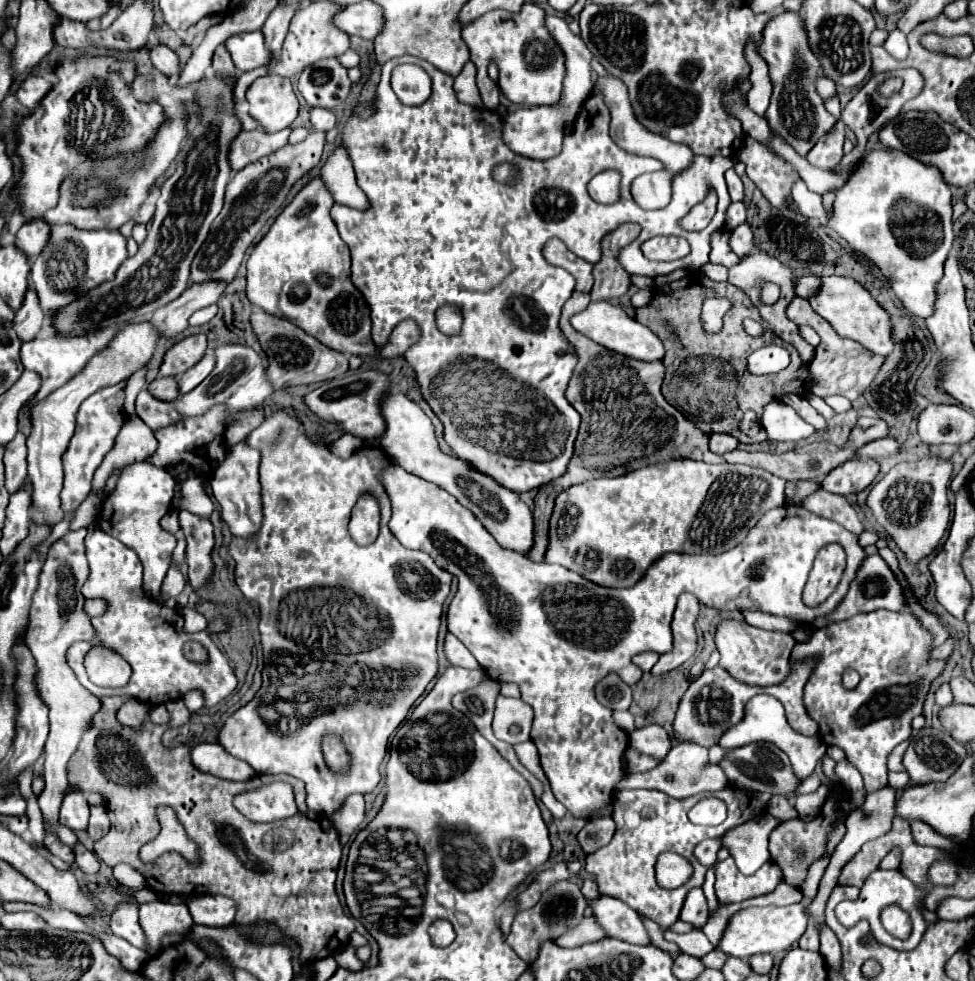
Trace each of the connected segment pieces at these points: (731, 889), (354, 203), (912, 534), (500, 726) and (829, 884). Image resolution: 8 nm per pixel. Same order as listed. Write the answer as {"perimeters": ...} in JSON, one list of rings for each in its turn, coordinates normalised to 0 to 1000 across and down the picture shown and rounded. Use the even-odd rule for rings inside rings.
{"perimeters":[[[[748,875],[746,879],[735,881],[733,911],[739,919],[760,919],[764,915],[793,909],[801,897],[803,891],[797,881],[781,883],[772,893],[762,893]]],[[[348,147],[344,155],[335,161],[335,165],[329,169],[327,175],[331,188],[339,196],[344,208],[354,208],[358,212],[376,212],[376,202],[368,194],[364,186],[364,175],[360,169],[360,163],[356,161],[356,155]]],[[[965,467],[924,473],[918,477],[920,483],[908,483],[904,489],[899,489],[889,506],[889,516],[899,534],[910,542],[910,546],[936,577],[951,569],[969,546],[973,532],[971,495],[975,491],[975,479],[975,471]]],[[[510,712],[506,746],[512,754],[530,758],[543,754],[543,744],[547,736],[547,724],[532,712]]],[[[908,801],[908,803],[899,805],[899,807],[893,807],[893,809],[889,809],[889,815],[887,815],[887,820],[885,820],[885,826],[875,826],[875,828],[869,832],[869,838],[867,838],[867,842],[869,842],[869,850],[867,850],[867,854],[861,858],[861,862],[856,864],[856,869],[854,869],[854,873],[852,873],[852,879],[850,879],[850,883],[848,883],[844,895],[842,895],[840,909],[838,909],[838,913],[834,915],[834,922],[830,924],[832,932],[840,932],[840,940],[846,938],[844,928],[846,928],[846,922],[848,922],[848,915],[850,915],[854,903],[858,901],[858,895],[861,895],[861,889],[863,889],[865,881],[869,881],[871,875],[873,875],[873,873],[875,873],[875,871],[877,871],[887,858],[891,858],[891,856],[899,856],[899,854],[908,852],[908,850],[914,846],[914,834],[916,834],[918,809],[920,809],[920,805],[914,803],[914,801]],[[883,828],[889,828],[891,832],[887,834]]]]}

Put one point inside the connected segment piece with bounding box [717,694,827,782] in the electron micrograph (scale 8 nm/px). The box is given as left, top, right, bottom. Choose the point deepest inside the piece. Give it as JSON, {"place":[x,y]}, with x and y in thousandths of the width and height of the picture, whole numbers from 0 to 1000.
{"place":[784,735]}

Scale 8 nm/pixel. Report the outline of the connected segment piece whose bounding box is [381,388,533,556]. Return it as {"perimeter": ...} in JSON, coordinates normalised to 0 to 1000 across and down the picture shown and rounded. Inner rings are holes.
{"perimeter":[[[401,396],[391,406],[391,424],[395,428],[395,440],[391,444],[391,459],[405,473],[465,504],[469,512],[481,518],[487,524],[487,528],[495,532],[495,536],[510,550],[512,557],[532,563],[536,567],[547,559],[547,524],[541,518],[541,514],[534,512],[528,502],[516,499],[512,493],[504,491],[504,487],[491,483],[489,479],[483,479],[479,471],[467,465],[454,463],[444,442],[442,428],[434,422],[434,418],[426,410],[422,410],[411,398]]]}

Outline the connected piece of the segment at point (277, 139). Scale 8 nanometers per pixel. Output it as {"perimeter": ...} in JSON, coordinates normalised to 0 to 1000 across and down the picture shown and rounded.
{"perimeter":[[[293,130],[281,137],[266,137],[266,133],[257,133],[257,135],[247,133],[247,137],[243,137],[241,145],[237,147],[239,175],[292,149],[298,134],[298,130]]]}

